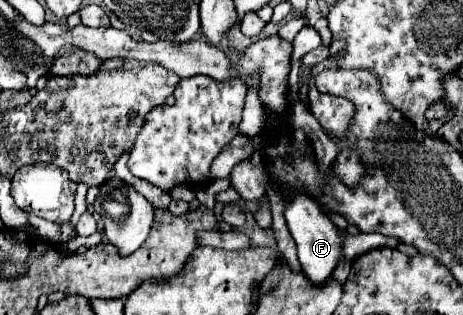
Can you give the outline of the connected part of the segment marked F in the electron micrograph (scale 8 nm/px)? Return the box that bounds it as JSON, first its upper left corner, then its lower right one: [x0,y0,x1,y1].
[284,194,400,286]

